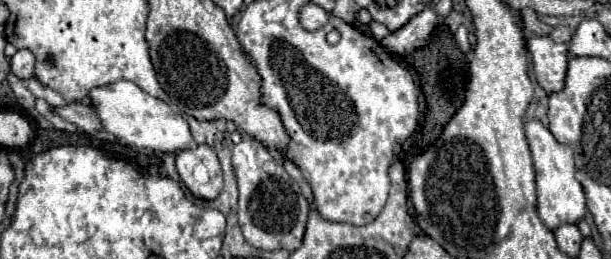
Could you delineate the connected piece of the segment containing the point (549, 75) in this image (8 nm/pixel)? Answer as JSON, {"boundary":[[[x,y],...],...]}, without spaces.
{"boundary":[[[525,37],[525,49],[531,55],[533,75],[547,91],[561,91],[567,71],[567,45],[555,43],[551,37]]]}

